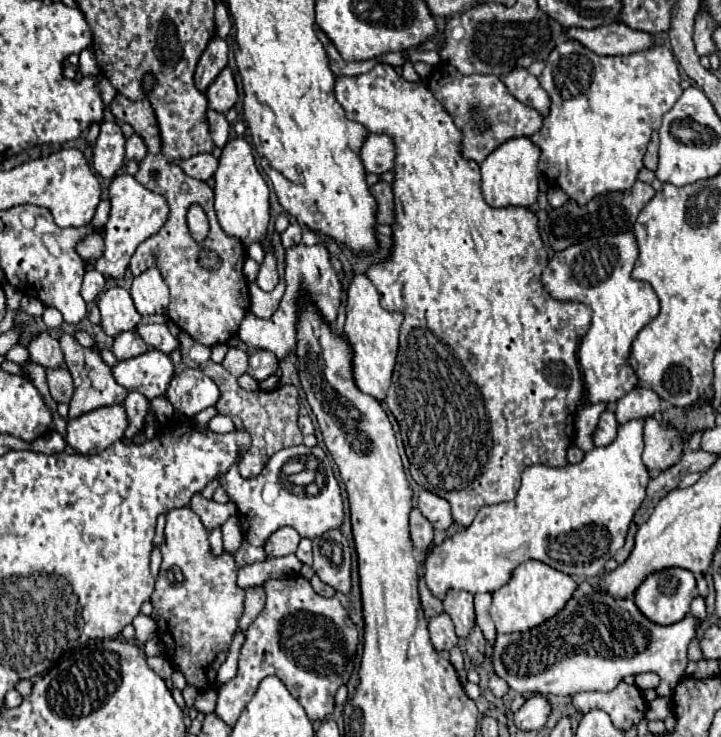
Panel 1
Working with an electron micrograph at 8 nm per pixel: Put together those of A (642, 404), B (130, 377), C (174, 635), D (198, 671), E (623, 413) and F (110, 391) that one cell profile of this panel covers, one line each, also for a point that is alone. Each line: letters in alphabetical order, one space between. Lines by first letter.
A E
B
C D
F

